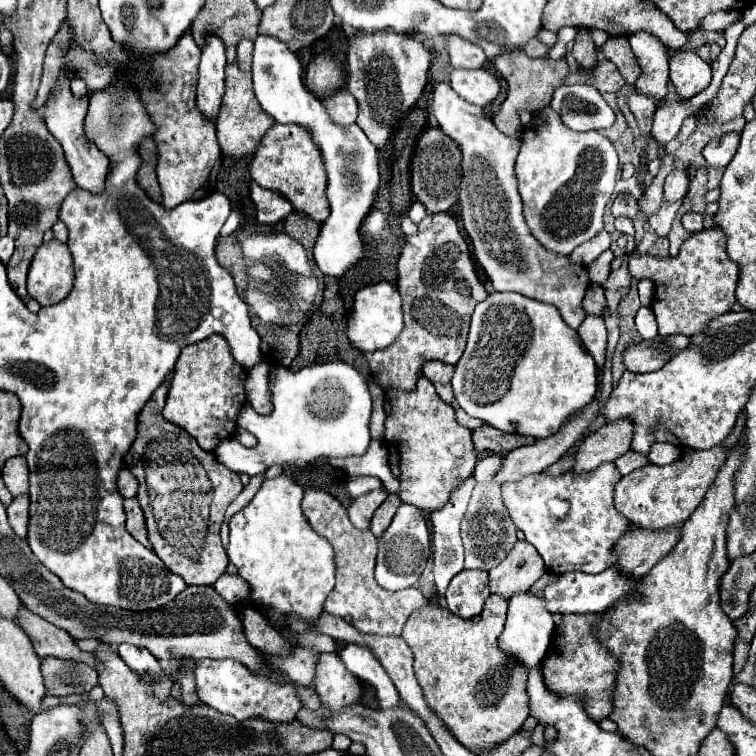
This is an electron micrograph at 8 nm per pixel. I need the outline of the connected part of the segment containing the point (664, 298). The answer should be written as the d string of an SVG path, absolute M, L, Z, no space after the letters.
M714 228L702 230L686 238L680 246L676 258L652 258L652 256L632 256L634 278L650 278L656 284L652 310L658 322L658 334L696 334L704 330L712 318L726 314L736 304L736 282L740 266L728 258L724 250L724 232Z

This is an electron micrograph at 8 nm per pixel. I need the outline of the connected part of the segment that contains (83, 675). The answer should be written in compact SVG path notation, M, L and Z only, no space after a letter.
M42 658L40 670L44 674L44 686L48 686L50 696L68 696L68 694L80 694L90 692L94 686L94 670L92 666L84 666L84 662L64 662L60 658Z

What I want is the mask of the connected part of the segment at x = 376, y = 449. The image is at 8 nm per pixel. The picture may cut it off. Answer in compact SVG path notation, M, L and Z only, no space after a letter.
M372 440L366 454L362 454L360 458L336 458L336 462L330 462L334 468L344 470L350 476L366 476L366 474L376 474L384 488L390 494L398 492L398 482L392 476L390 468L388 468L388 450L386 444L380 440Z

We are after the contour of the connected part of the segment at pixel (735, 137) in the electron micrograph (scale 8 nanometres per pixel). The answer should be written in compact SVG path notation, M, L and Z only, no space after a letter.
M722 134L722 136L716 136L714 140L710 140L702 154L704 154L706 162L714 168L728 166L738 150L738 142L740 142L740 134Z

